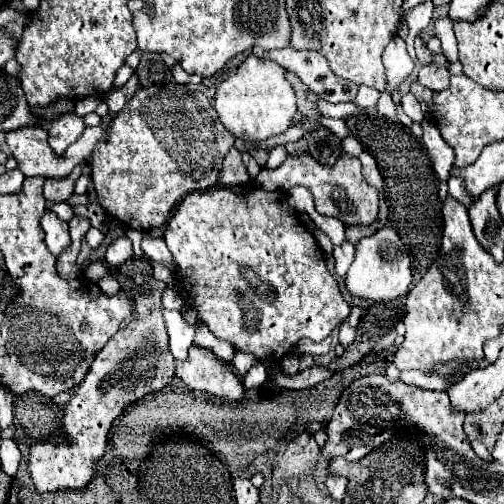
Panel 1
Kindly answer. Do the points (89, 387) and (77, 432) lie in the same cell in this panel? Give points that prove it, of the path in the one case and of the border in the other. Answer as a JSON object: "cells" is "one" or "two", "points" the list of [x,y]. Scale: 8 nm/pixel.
{"cells":"one","points":[[83,413],[76,419]]}

